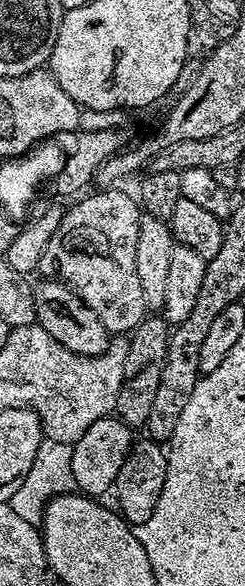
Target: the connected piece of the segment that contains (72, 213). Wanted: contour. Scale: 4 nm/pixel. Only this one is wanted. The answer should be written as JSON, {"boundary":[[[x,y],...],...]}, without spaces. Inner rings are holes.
{"boundary":[[[100,189],[97,195],[88,195],[81,203],[67,208],[50,244],[50,255],[60,266],[63,282],[80,294],[82,299],[98,313],[104,326],[112,333],[128,333],[146,318],[146,304],[142,293],[142,281],[138,281],[138,264],[134,257],[138,253],[138,225],[142,207],[120,189]]]}

